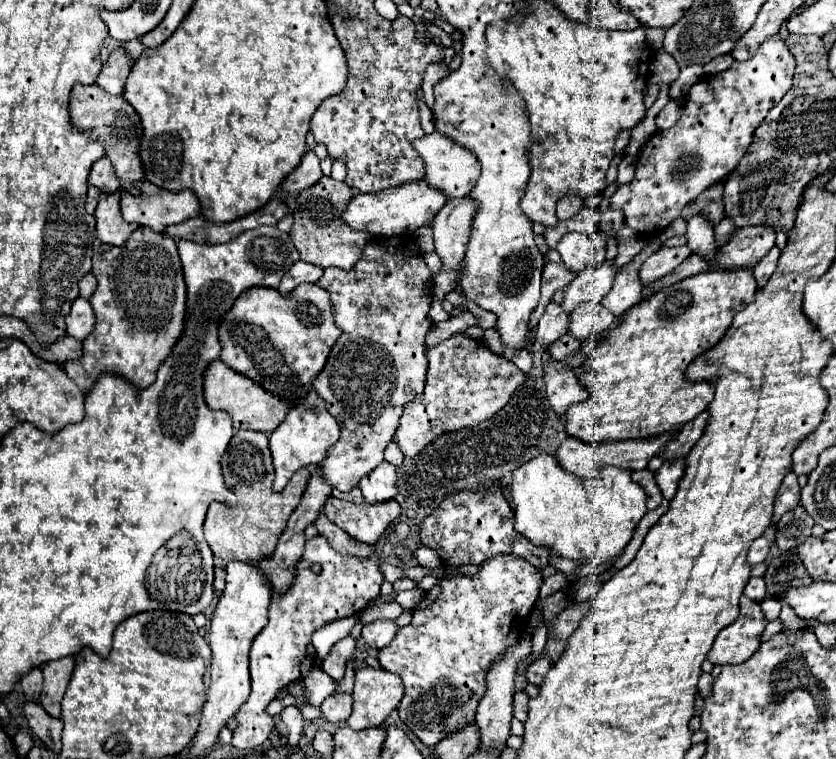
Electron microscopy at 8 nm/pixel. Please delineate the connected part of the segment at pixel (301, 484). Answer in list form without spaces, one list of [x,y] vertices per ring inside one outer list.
[[[240,429],[234,433],[224,457],[222,457],[222,469],[224,469],[224,479],[228,489],[232,489],[238,495],[238,505],[228,509],[228,507],[208,507],[206,513],[206,521],[204,521],[204,537],[214,553],[214,591],[222,593],[224,591],[224,577],[226,577],[226,565],[230,561],[260,561],[260,559],[268,559],[278,543],[280,533],[284,531],[284,525],[288,521],[288,517],[292,515],[292,511],[298,507],[300,497],[308,485],[310,479],[310,471],[308,469],[300,469],[298,473],[294,473],[292,481],[288,481],[288,487],[282,493],[276,493],[272,489],[272,481],[274,481],[274,471],[272,471],[272,459],[270,459],[270,449],[268,449],[268,435],[266,433],[258,433],[258,431],[246,431]]]

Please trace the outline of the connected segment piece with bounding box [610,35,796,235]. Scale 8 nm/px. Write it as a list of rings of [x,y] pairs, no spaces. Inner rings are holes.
[[[776,35],[762,43],[752,59],[744,63],[736,61],[730,69],[696,83],[686,97],[678,123],[648,139],[640,151],[634,179],[618,187],[610,197],[610,207],[622,211],[624,223],[636,235],[666,229],[702,191],[734,173],[752,143],[754,129],[792,87],[794,67],[792,53],[780,35]]]

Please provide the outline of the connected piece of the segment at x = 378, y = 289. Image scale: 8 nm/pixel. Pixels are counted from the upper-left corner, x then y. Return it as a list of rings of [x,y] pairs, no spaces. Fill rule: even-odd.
[[[402,235],[368,243],[362,249],[360,261],[350,271],[342,271],[336,267],[326,269],[320,279],[320,287],[330,293],[334,319],[336,325],[342,329],[342,335],[338,337],[326,361],[326,367],[316,377],[314,389],[326,401],[328,411],[336,417],[344,433],[340,435],[338,443],[328,449],[328,457],[324,457],[318,469],[330,487],[346,493],[358,487],[358,481],[384,461],[386,445],[392,441],[404,407],[410,403],[406,391],[412,389],[416,395],[420,395],[424,389],[424,337],[432,327],[432,319],[428,315],[432,303],[432,273],[424,263],[416,239],[412,235]]]

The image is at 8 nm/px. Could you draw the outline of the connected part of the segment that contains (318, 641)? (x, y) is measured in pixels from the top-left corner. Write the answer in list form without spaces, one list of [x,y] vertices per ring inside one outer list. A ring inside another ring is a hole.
[[[357,614],[350,617],[352,618],[342,618],[324,625],[312,635],[312,645],[314,645],[318,657],[326,657],[336,641],[350,634],[352,628],[359,621],[360,616]]]

